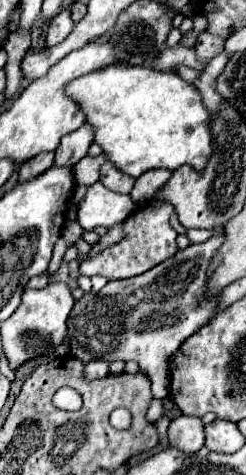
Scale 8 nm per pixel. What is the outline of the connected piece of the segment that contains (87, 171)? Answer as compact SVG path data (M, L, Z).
M99 154L99 156L85 156L83 160L79 160L73 168L75 172L75 182L79 186L91 186L93 182L99 180L99 170L101 166L107 162L107 156L105 154Z

